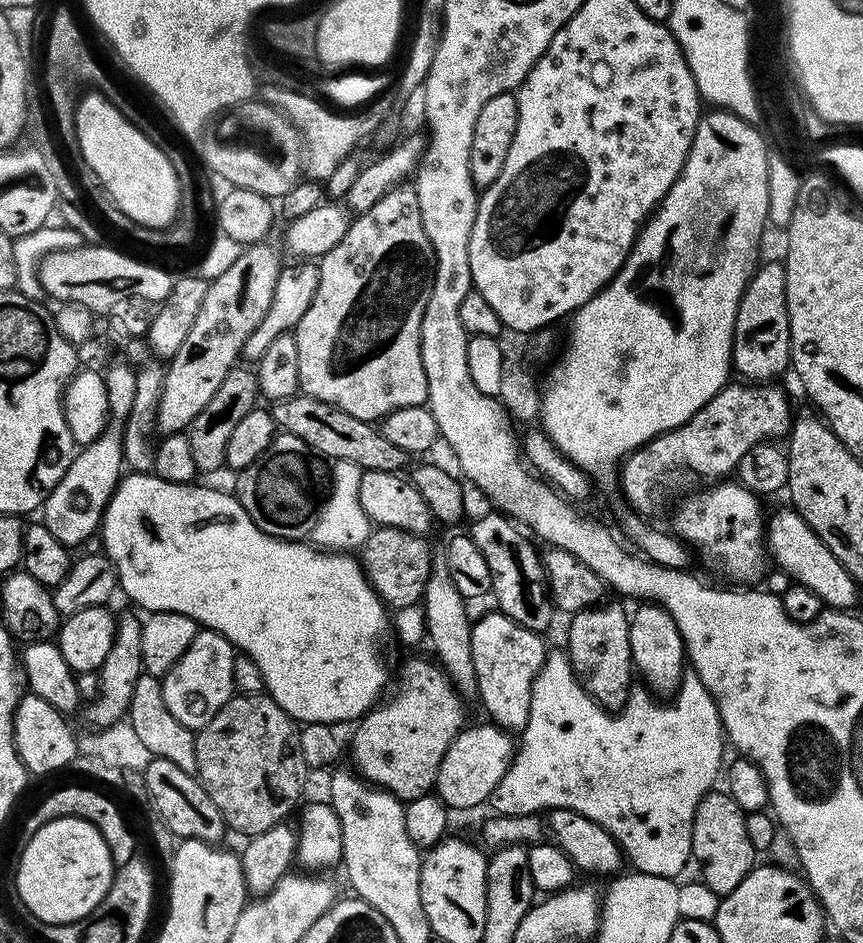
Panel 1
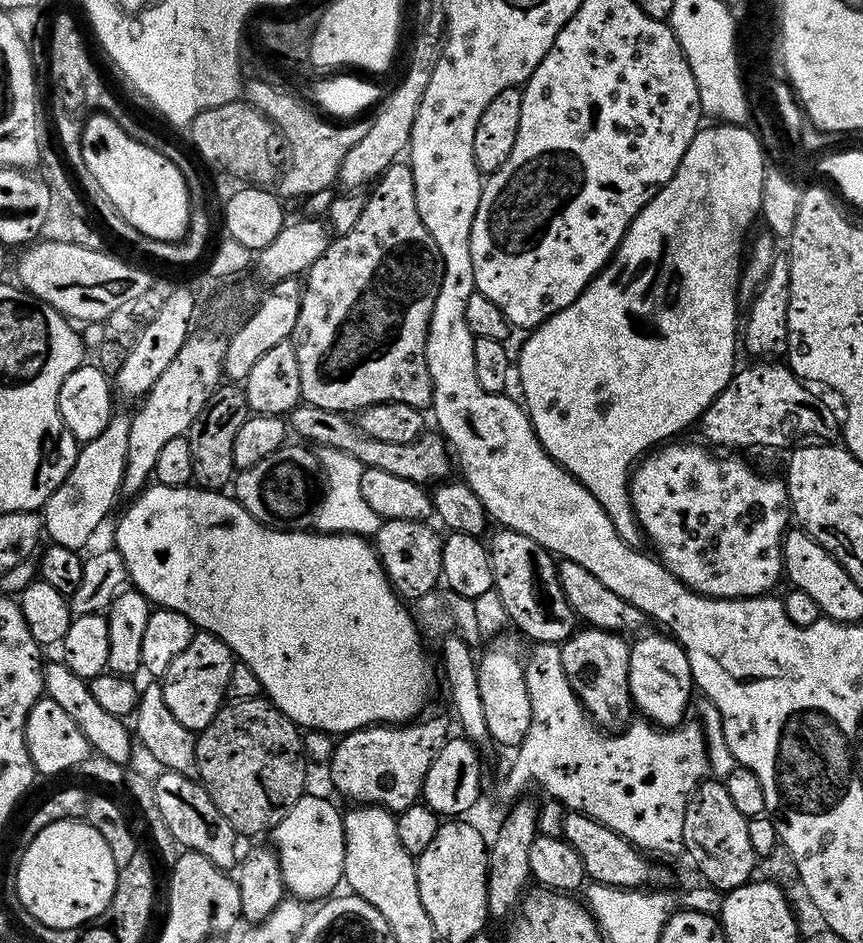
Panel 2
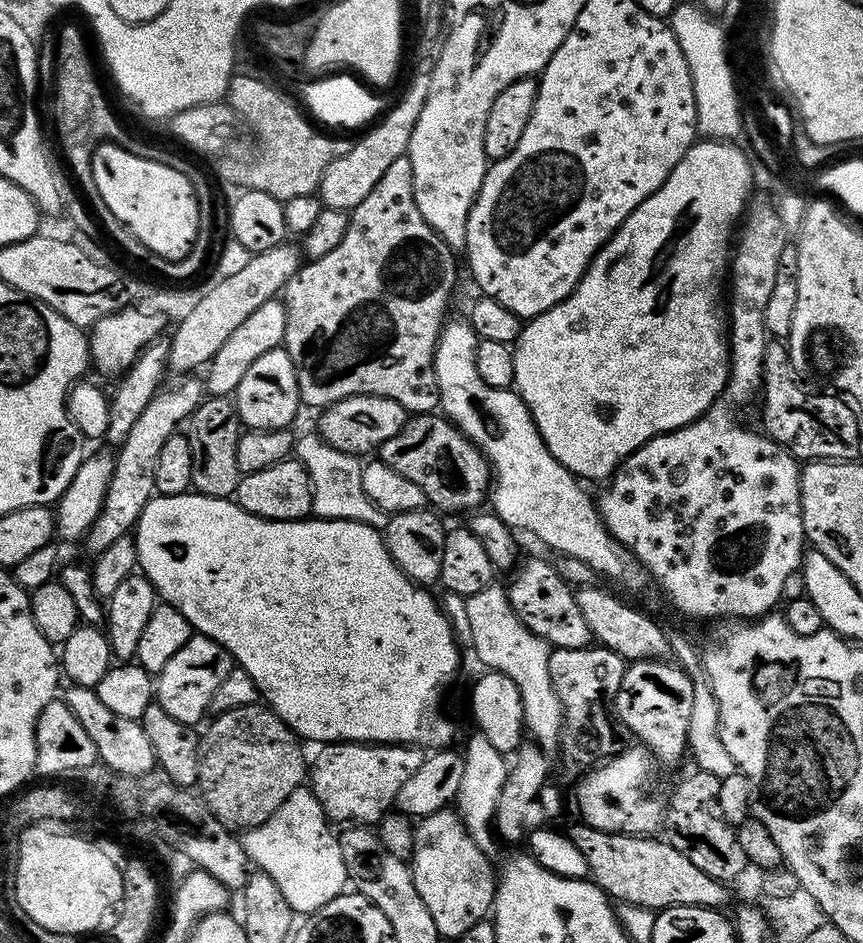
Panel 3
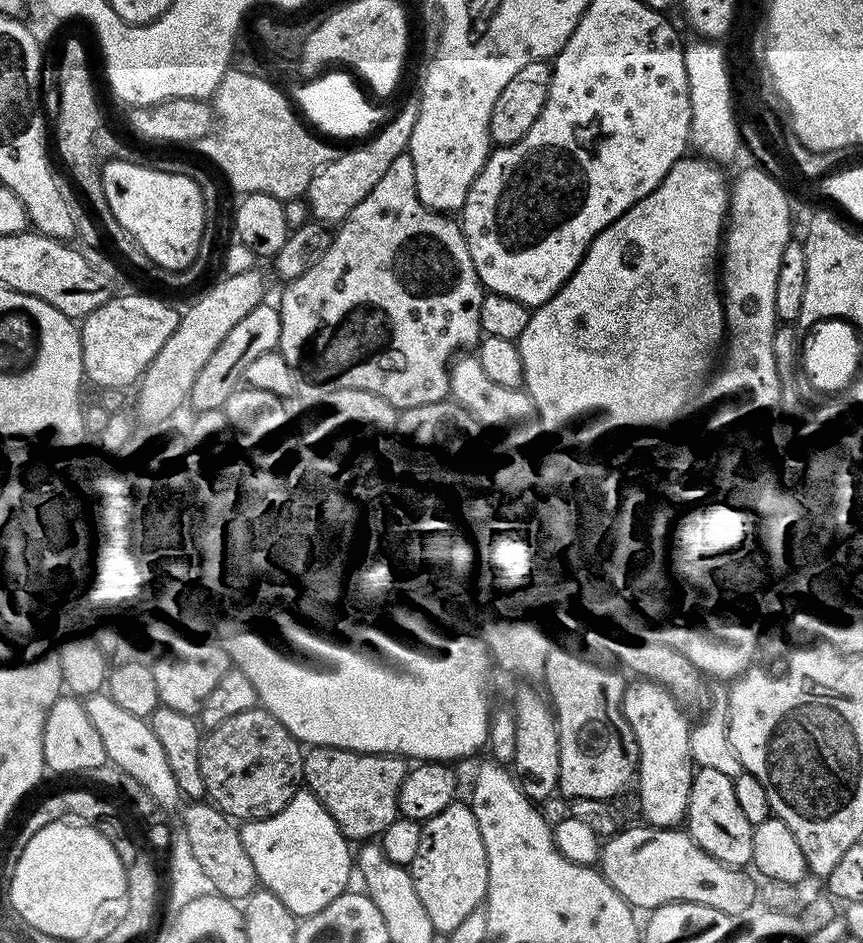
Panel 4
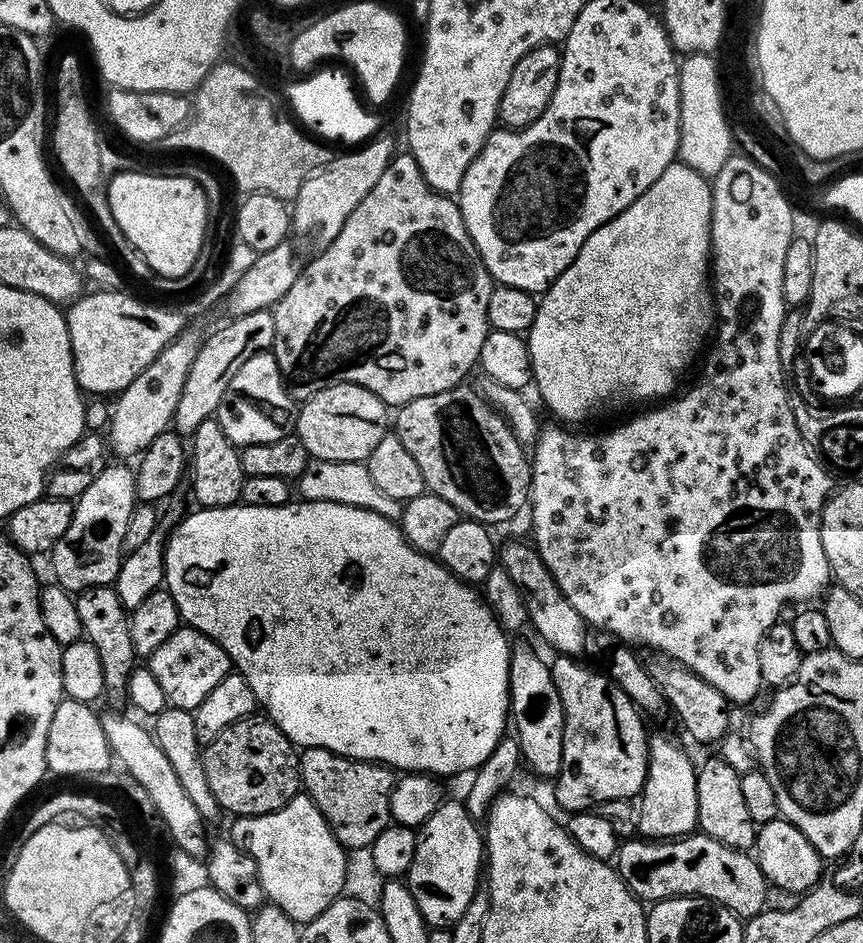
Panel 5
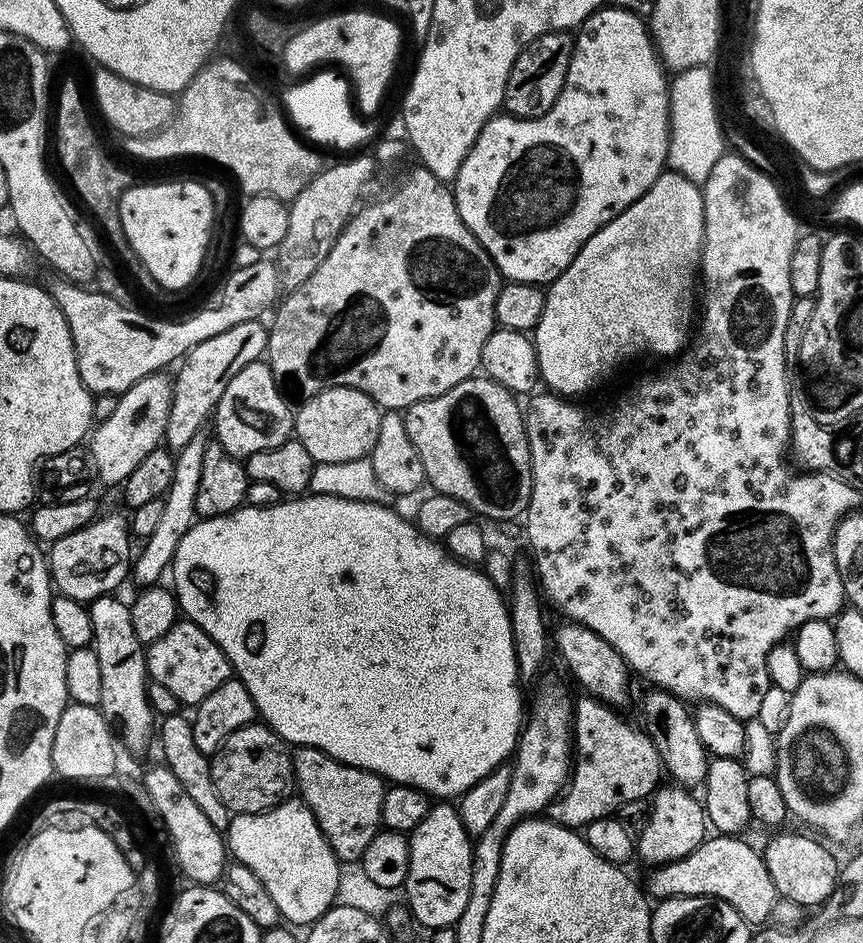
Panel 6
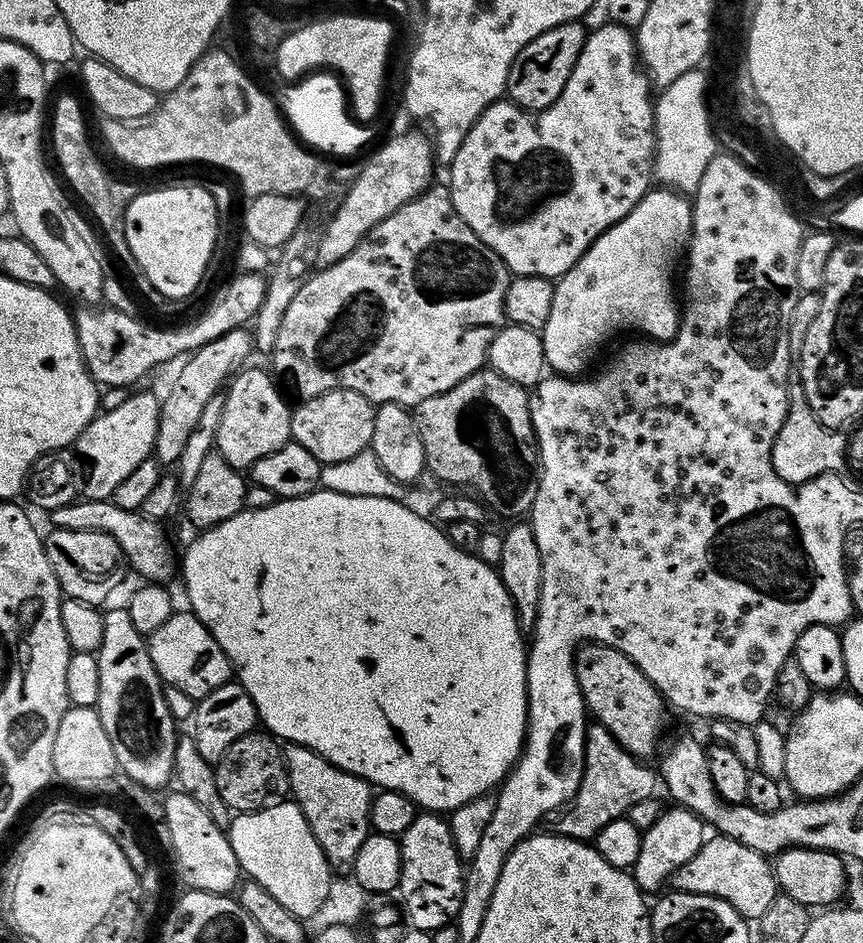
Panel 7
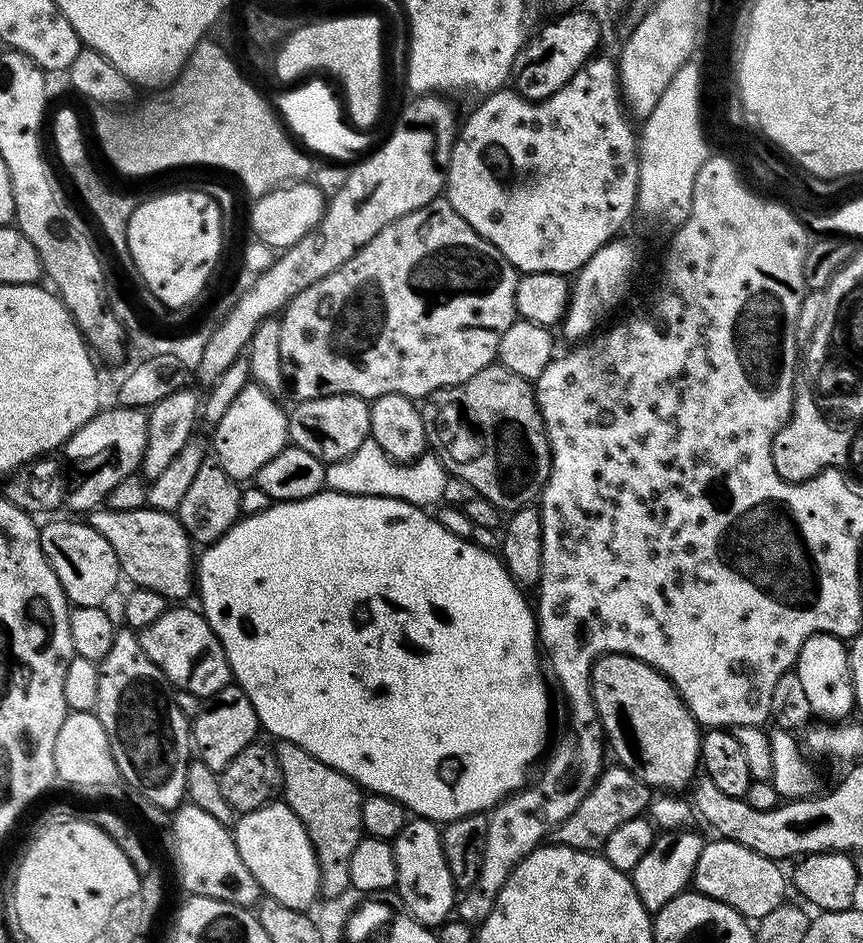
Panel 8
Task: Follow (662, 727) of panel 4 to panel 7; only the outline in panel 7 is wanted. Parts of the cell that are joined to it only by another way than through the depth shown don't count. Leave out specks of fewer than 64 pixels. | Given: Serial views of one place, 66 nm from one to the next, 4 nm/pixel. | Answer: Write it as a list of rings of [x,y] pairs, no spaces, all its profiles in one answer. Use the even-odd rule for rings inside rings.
[[[665,807],[661,811],[654,826],[643,829],[638,858],[630,869],[632,879],[636,881],[640,891],[645,894],[656,891],[659,893],[661,891],[659,888],[667,880],[669,883],[676,871],[682,866],[686,866],[686,862],[690,862],[690,858],[694,858],[694,854],[698,854],[698,850],[702,850],[706,839],[706,825],[699,816],[695,816],[689,808],[671,807]]]

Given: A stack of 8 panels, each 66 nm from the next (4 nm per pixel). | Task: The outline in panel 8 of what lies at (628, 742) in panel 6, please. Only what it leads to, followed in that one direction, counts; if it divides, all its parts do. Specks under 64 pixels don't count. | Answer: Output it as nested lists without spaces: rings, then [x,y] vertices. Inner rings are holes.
[[[611,766],[601,776],[595,777],[592,789],[578,802],[578,810],[570,814],[558,827],[550,833],[551,843],[566,846],[570,850],[599,853],[603,849],[606,838],[622,826],[622,822],[630,822],[636,816],[644,816],[648,811],[648,803],[652,801],[653,789],[642,783],[629,768]]]

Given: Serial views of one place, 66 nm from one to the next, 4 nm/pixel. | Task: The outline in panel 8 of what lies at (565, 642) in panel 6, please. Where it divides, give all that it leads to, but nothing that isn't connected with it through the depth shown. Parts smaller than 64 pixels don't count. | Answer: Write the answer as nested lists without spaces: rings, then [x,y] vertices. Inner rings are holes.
[[[622,654],[599,656],[592,664],[590,690],[603,739],[612,747],[619,767],[629,768],[653,790],[687,789],[697,779],[701,725],[658,669]]]

